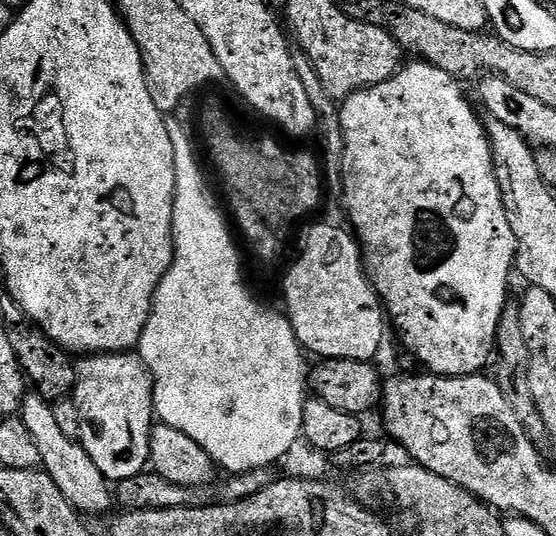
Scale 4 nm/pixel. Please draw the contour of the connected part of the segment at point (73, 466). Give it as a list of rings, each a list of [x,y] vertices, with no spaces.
[[[25,394],[18,418],[26,425],[26,429],[30,429],[30,437],[34,437],[34,445],[38,445],[40,467],[51,477],[54,485],[58,485],[62,497],[66,497],[72,508],[85,517],[104,514],[107,516],[113,510],[111,507],[114,507],[114,491],[110,486],[110,480],[102,473],[102,469],[98,469],[98,465],[94,465],[90,453],[86,453],[86,449],[79,441],[62,433],[62,428],[54,418],[53,404],[43,399],[41,395]]]

